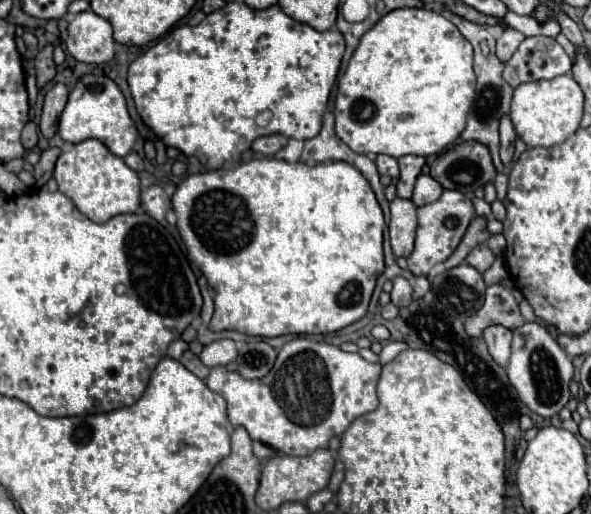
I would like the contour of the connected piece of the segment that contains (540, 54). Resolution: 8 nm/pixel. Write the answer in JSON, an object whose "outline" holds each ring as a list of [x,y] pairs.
{"outline":[[[525,38],[511,60],[505,64],[503,78],[515,88],[523,82],[569,74],[573,62],[555,38]]]}

